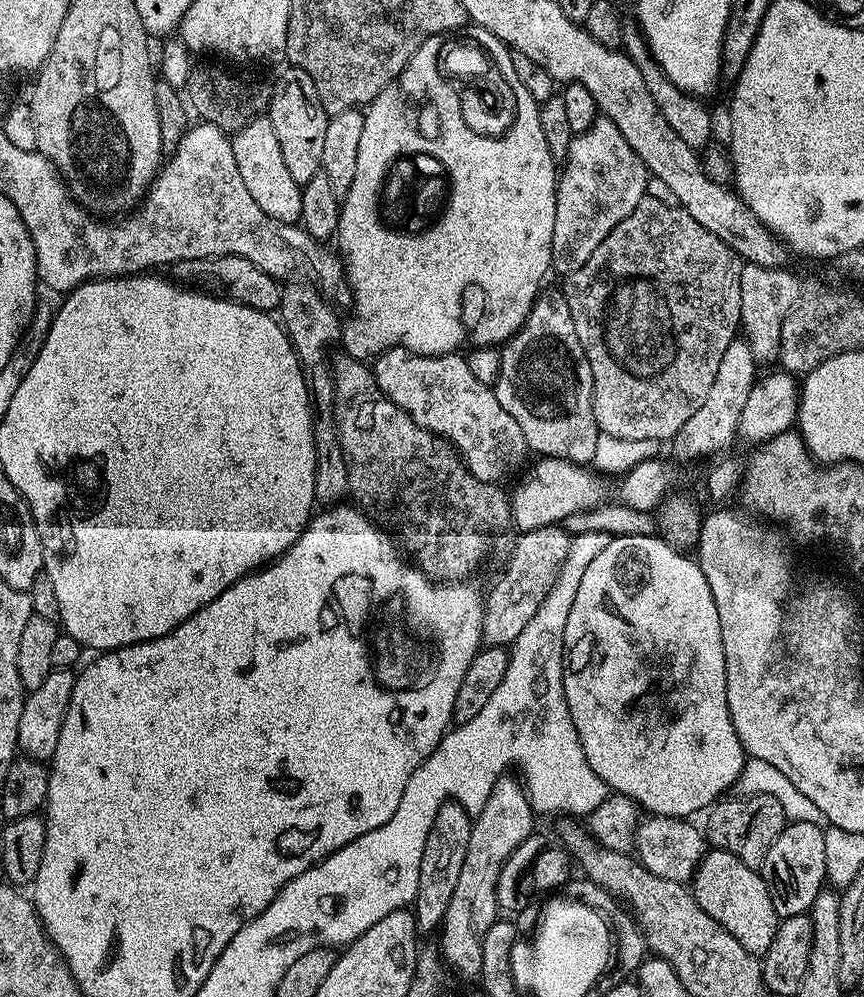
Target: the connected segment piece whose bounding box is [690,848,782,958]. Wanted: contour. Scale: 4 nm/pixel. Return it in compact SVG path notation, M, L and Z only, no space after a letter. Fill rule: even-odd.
M712 848L705 851L700 860L690 881L690 891L698 906L717 920L720 927L734 934L752 956L760 958L770 950L770 942L774 942L782 918L774 910L770 890L757 869L746 866L746 862L726 850Z

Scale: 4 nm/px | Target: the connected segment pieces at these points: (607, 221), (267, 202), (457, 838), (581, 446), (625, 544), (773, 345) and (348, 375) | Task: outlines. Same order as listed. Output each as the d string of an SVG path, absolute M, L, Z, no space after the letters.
M597 115L590 130L575 133L568 152L562 157L556 182L551 271L567 274L581 268L586 258L606 242L606 234L642 202L649 179L642 158L634 154L634 146L626 142L622 130L610 118Z
M267 114L254 118L245 127L231 137L234 150L234 162L238 162L238 174L242 174L242 182L246 182L246 190L250 190L250 198L258 202L260 209L279 224L295 225L302 214L302 185L290 178L286 171L286 161L282 158L282 150L278 147L278 138L274 135L274 126L270 126Z
M449 802L440 807L430 826L426 846L422 850L422 866L418 870L418 890L414 901L416 927L421 933L435 933L443 925L446 906L450 906L454 885L458 883L458 873L466 859L466 846L470 846L472 822L473 817L463 804Z
M541 291L526 322L511 338L504 341L500 357L502 370L498 370L494 391L498 402L502 402L502 410L506 410L506 414L518 422L522 438L526 438L529 449L533 453L537 452L535 455L540 458L591 465L594 449L602 435L594 418L594 374L590 370L586 350L582 350L582 342L578 342L578 330L574 330L574 317L570 314L570 306L566 306L563 291Z
M659 535L612 536L606 550L602 550L602 554L598 554L598 558L586 566L582 582L578 582L578 594L574 594L574 606L570 606L570 618L566 618L564 693L574 730L578 730L578 738L586 754L586 762L590 762L590 770L602 778L609 790L621 796L629 796L643 811L645 808L645 813L681 818L691 817L691 812L703 813L711 809L742 774L746 753L742 742L738 742L732 715L726 706L726 654L722 654L722 626L718 622L714 594L710 594L710 582L706 582L706 574L702 574L699 563L691 555L673 548Z
M745 263L742 270L742 314L740 315L740 328L742 329L743 339L748 341L756 363L760 366L768 366L764 364L770 363L771 360L773 363L779 357L782 322L786 318L786 314L790 314L790 310L798 302L802 291L801 281L796 281L795 274L788 271L787 267L767 268L766 266L749 263Z
M340 354L340 357L331 361L332 366L332 384L336 388L332 395L332 414L336 421L336 429L340 435L340 445L342 446L342 454L346 458L346 466L348 467L348 490L351 499L358 505L361 512L372 521L373 524L384 529L385 532L394 537L395 543L415 563L425 576L436 582L460 582L468 576L484 559L488 556L488 547L492 544L492 535L495 532L504 532L510 528L512 524L512 506L510 496L507 491L503 492L500 484L491 484L490 482L482 482L470 474L470 470L464 465L464 461L460 459L455 448L451 444L435 436L433 432L428 432L422 426L418 426L410 418L410 414L406 414L394 402L390 402L390 398L386 398L386 394L382 394L382 390L378 386L376 376L372 373L371 367L365 361L355 360L353 356Z

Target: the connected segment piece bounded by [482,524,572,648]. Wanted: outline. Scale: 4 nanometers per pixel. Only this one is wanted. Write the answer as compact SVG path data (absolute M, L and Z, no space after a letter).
M560 524L542 526L538 530L520 532L516 545L508 556L508 565L504 573L496 580L496 585L486 592L484 599L484 617L482 618L482 640L493 648L510 646L522 634L526 622L538 614L538 606L550 594L554 578L566 562L566 554L572 545L570 532Z

